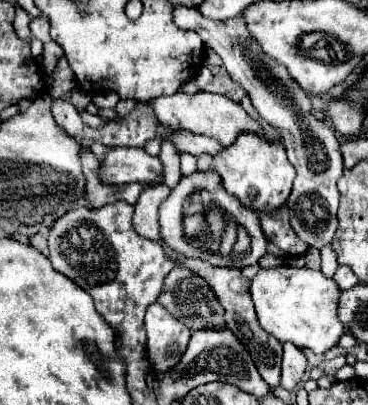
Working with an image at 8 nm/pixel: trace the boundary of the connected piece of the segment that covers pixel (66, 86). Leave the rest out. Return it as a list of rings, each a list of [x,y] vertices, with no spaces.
[[[65,58],[59,60],[59,64],[57,64],[55,72],[51,74],[51,78],[53,78],[53,90],[51,90],[53,98],[67,98],[69,92],[77,86],[75,74],[73,74],[73,70],[71,70],[71,66]]]

